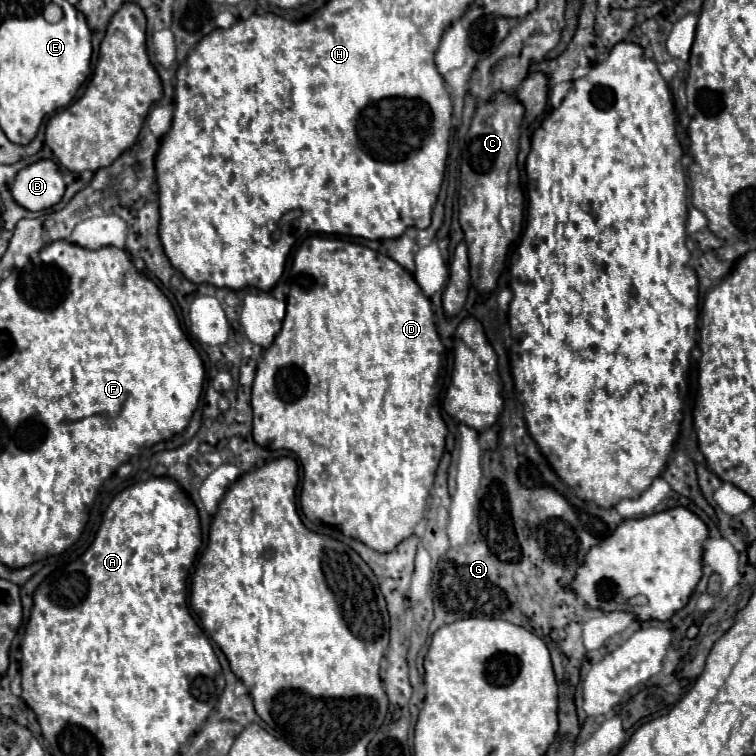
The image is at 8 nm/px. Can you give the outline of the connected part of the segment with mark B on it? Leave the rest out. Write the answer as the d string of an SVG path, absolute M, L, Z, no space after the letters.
M38 160L22 168L10 188L16 204L22 204L26 210L46 210L60 202L64 196L64 180L56 162Z

